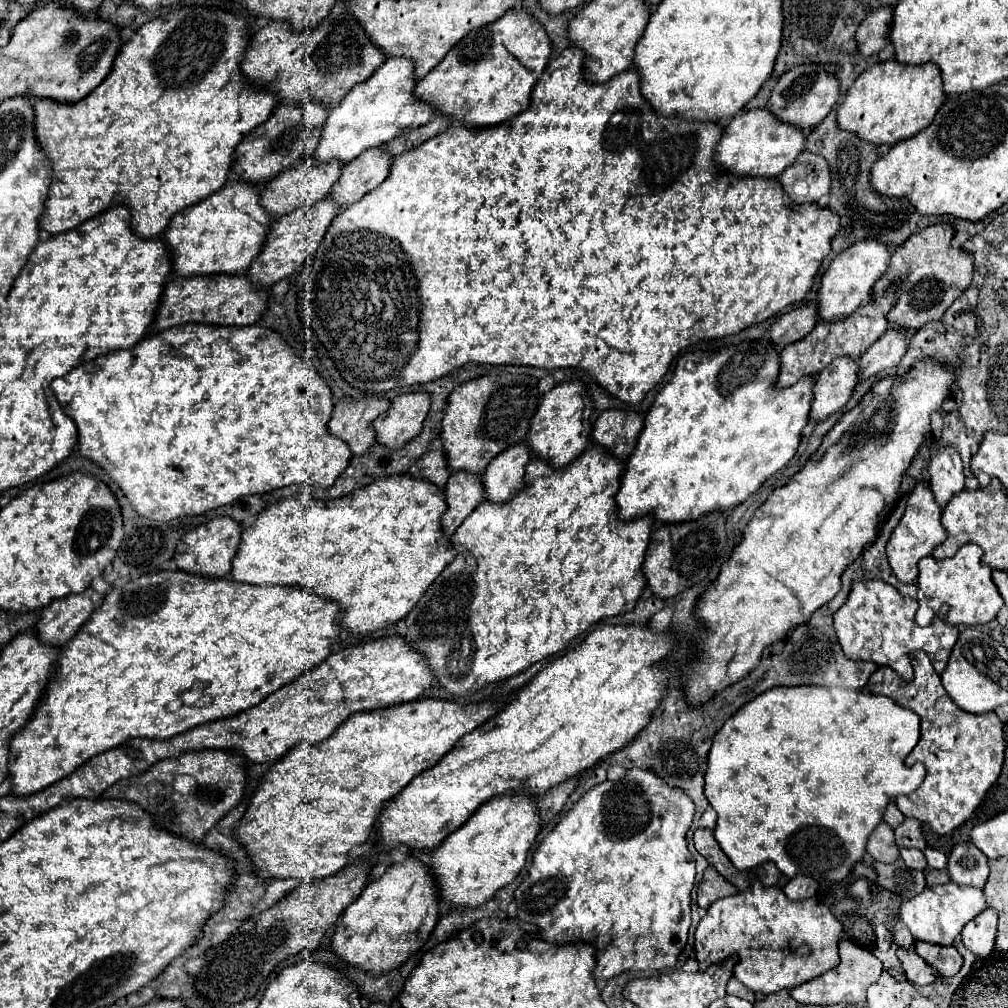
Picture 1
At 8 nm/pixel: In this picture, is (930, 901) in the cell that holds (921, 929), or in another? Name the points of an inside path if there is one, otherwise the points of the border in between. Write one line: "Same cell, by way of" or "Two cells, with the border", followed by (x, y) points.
Same cell, by way of (924, 913)

